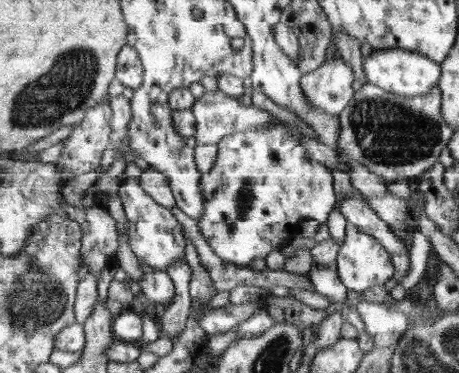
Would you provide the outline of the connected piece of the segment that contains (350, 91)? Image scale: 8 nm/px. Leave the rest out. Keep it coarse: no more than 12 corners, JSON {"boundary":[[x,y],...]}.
{"boundary":[[338,54],[302,88],[314,107],[336,116],[354,98],[354,67]]}

